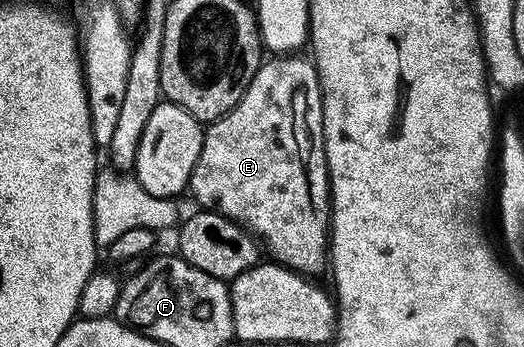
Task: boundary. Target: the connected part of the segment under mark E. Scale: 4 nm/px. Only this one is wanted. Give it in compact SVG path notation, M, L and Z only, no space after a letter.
M271 56L271 59L252 76L251 82L246 83L241 100L228 114L222 114L217 121L210 123L203 131L203 147L201 156L191 173L189 194L199 201L198 205L204 210L214 210L216 214L224 214L226 218L232 218L237 225L251 231L256 239L265 247L272 259L280 266L295 271L304 276L315 276L319 269L326 267L329 262L329 223L331 221L331 195L323 192L311 199L311 182L307 179L307 165L311 162L311 130L307 127L307 110L311 114L318 115L323 109L323 99L319 89L319 74L315 70L315 63L310 57L295 58L299 56Z

